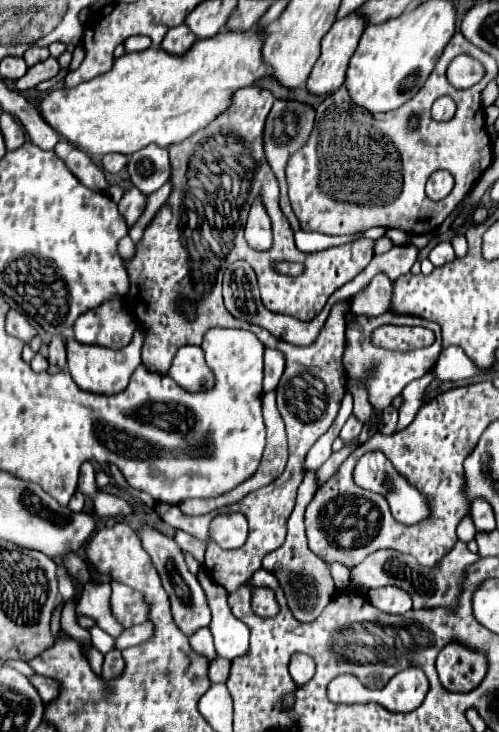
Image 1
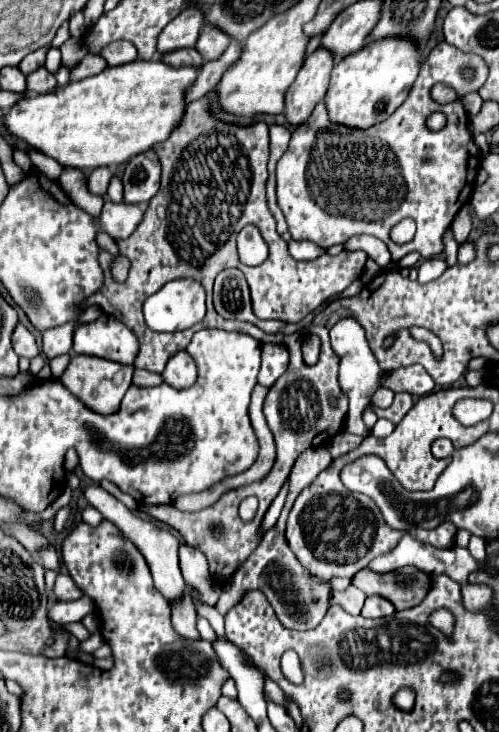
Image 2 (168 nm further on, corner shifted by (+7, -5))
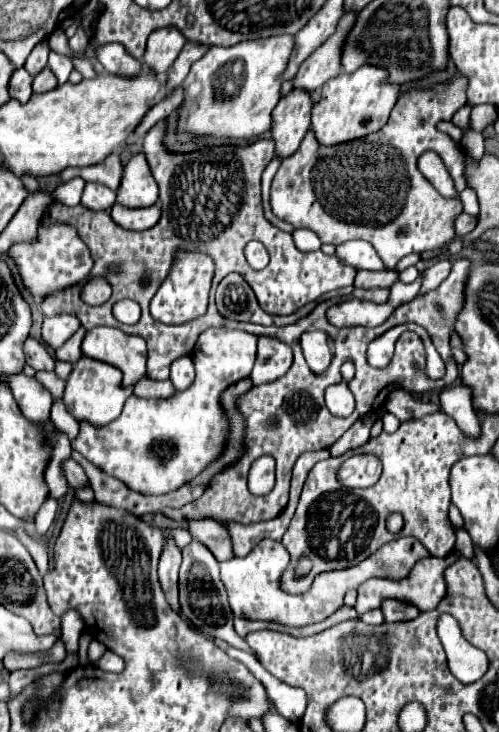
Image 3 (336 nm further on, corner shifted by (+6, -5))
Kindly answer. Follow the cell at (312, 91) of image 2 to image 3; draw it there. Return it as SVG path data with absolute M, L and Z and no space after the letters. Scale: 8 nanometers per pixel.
M291 90L279 100L271 118L271 138L275 142L275 156L289 158L309 132L311 124L311 96L305 90Z

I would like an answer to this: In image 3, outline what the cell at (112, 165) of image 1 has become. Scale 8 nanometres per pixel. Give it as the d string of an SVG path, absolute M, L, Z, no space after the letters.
M85 184L81 204L91 210L109 210L115 204L115 192L103 184Z

